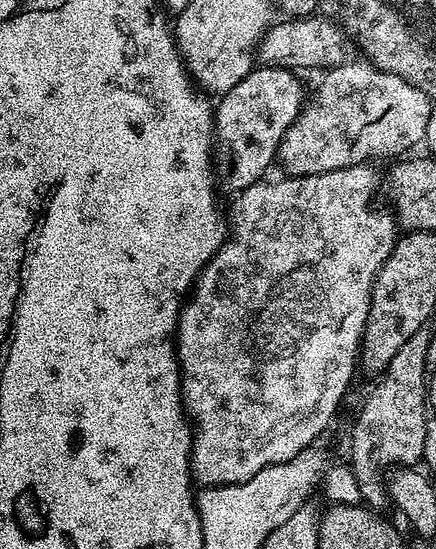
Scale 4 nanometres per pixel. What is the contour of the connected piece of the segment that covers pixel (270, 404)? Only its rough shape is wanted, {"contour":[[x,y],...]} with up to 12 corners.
{"contour":[[243,188],[174,333],[197,485],[317,443],[397,221]]}

